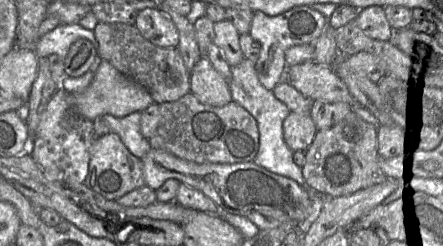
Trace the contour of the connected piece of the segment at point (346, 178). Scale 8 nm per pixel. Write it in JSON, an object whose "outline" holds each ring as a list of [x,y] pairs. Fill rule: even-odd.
{"outline":[[[350,111],[329,129],[318,130],[305,151],[302,174],[308,186],[325,196],[344,196],[382,183],[385,174],[379,167],[377,127]]]}

